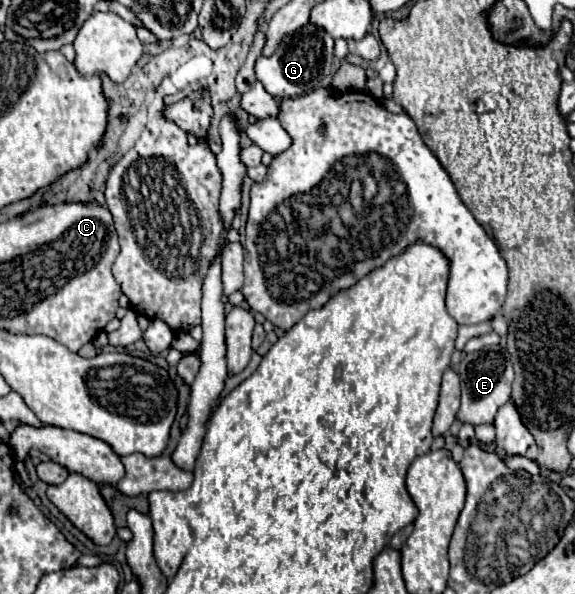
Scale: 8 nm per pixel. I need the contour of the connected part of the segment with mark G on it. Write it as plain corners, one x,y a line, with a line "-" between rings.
304,25
302,29
286,35
278,45
272,57
258,57
256,59
256,77
262,81
264,89
276,97
296,97
304,95
316,87
330,75
334,59
334,39
314,25

